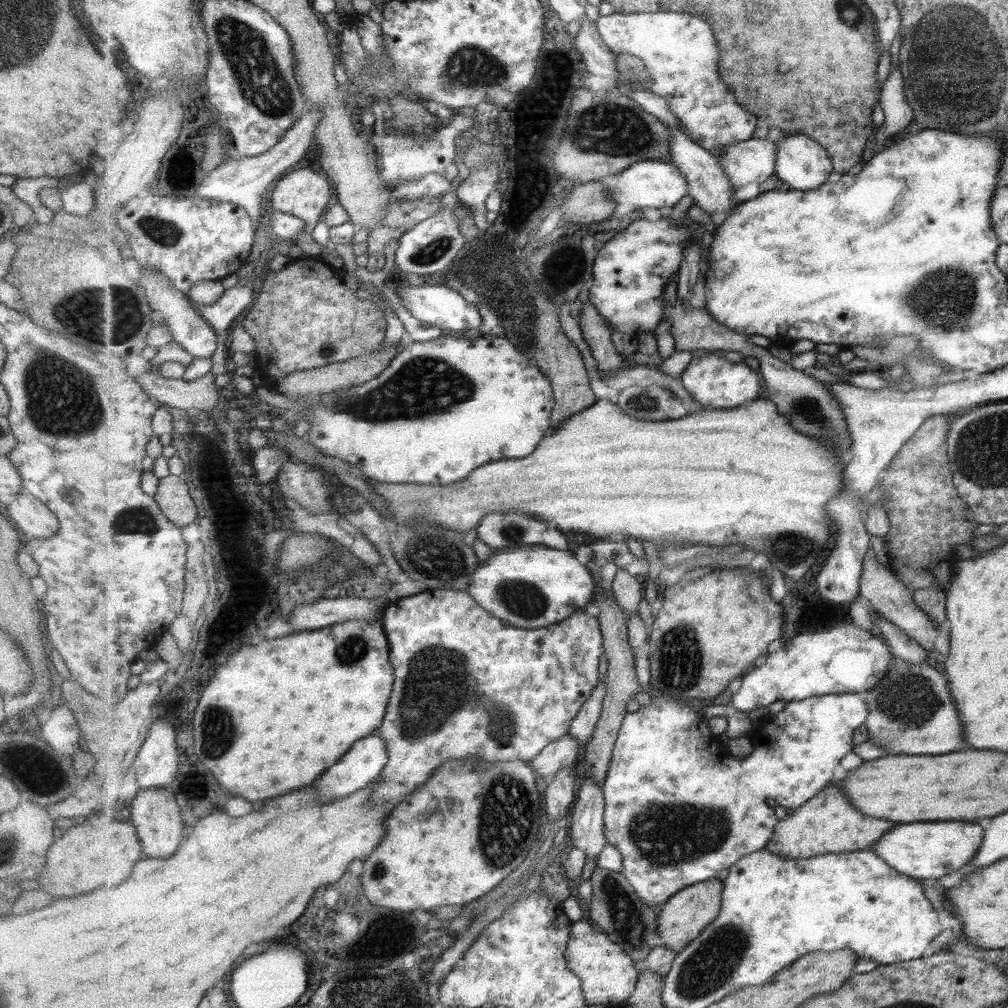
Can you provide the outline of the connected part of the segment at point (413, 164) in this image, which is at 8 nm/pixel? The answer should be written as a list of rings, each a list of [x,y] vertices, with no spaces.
[[[454,113],[447,126],[440,128],[434,136],[425,137],[423,141],[419,141],[415,137],[395,136],[395,134],[393,136],[379,136],[379,134],[373,132],[371,145],[375,147],[375,153],[381,159],[380,173],[382,178],[387,184],[392,184],[392,182],[410,182],[435,173],[441,174],[447,180],[453,182],[459,174],[457,164],[455,164],[455,158],[457,158],[455,139],[475,126],[475,115],[466,117],[465,115]]]

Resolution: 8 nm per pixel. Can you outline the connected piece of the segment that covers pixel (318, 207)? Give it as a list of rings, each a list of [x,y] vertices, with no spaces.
[[[303,168],[278,180],[272,193],[272,207],[274,212],[302,218],[306,222],[305,230],[311,233],[323,219],[331,198],[331,182],[310,168]]]

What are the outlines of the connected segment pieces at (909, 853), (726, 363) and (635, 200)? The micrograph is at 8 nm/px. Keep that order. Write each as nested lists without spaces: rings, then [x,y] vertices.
[[[911,822],[901,824],[883,842],[872,848],[880,854],[895,870],[911,878],[941,878],[945,874],[959,870],[977,855],[982,844],[983,830],[977,824],[965,822]]]
[[[708,354],[693,359],[680,379],[696,402],[703,404],[703,407],[721,410],[741,407],[747,400],[760,398],[759,392],[764,385],[759,382],[759,377],[759,373],[743,361],[731,362],[724,357]]]
[[[642,161],[629,167],[621,175],[608,179],[607,192],[615,200],[615,204],[635,206],[635,208],[655,208],[667,211],[685,196],[689,195],[687,177],[675,164],[662,161]]]

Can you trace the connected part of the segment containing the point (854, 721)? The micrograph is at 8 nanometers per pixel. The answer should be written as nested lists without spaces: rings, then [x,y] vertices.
[[[655,691],[650,692],[651,702],[645,706],[641,705],[636,711],[632,713],[627,713],[625,720],[623,721],[623,726],[619,731],[619,738],[617,739],[617,744],[615,744],[615,750],[613,752],[613,759],[611,759],[610,769],[608,770],[607,778],[605,779],[603,792],[606,800],[606,807],[604,812],[604,823],[606,830],[606,839],[608,840],[608,844],[614,846],[620,854],[622,855],[622,873],[623,876],[631,883],[637,895],[641,896],[641,898],[650,906],[657,907],[660,906],[662,902],[668,901],[669,898],[673,897],[675,894],[681,892],[681,890],[687,889],[687,886],[693,886],[695,884],[699,884],[698,882],[705,882],[707,879],[713,878],[721,872],[721,870],[729,870],[732,866],[738,861],[741,860],[747,854],[751,854],[753,851],[761,850],[767,848],[767,843],[771,842],[771,838],[774,837],[775,827],[779,824],[779,821],[783,821],[775,817],[775,806],[783,806],[787,809],[788,812],[798,809],[800,806],[809,802],[812,798],[816,798],[816,796],[833,780],[833,772],[835,772],[835,768],[837,768],[837,764],[841,764],[841,760],[849,754],[849,752],[854,751],[855,744],[853,744],[853,734],[855,734],[855,728],[859,728],[859,726],[865,725],[868,717],[870,716],[870,704],[862,697],[859,693],[851,693],[851,694],[833,694],[833,695],[825,695],[818,697],[806,698],[802,701],[793,701],[790,703],[786,703],[781,705],[778,708],[775,708],[771,711],[770,715],[761,719],[760,721],[754,722],[756,727],[751,729],[747,736],[753,740],[755,744],[755,748],[753,748],[753,752],[749,754],[747,758],[737,758],[732,756],[727,748],[722,745],[719,738],[716,736],[715,731],[711,730],[710,722],[703,717],[699,710],[693,706],[689,706],[689,704],[683,704],[681,700],[677,697],[669,697],[660,693],[656,693]]]

